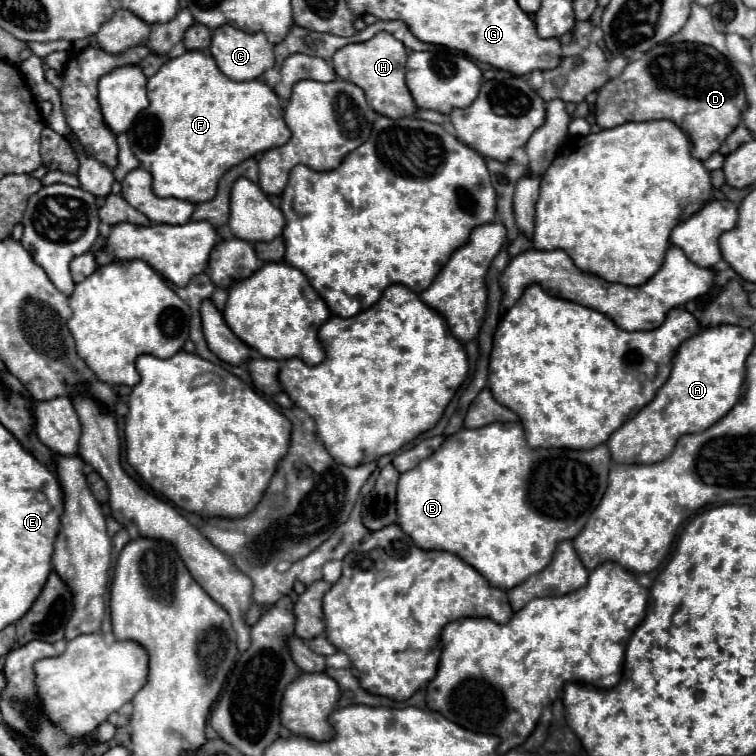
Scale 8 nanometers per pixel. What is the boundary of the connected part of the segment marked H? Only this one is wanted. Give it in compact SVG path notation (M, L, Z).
M379 32L367 42L349 44L335 52L333 56L333 68L339 78L345 78L347 82L357 84L365 90L369 106L381 116L387 118L403 118L413 116L417 112L417 106L413 102L413 96L405 84L405 62L407 62L409 50L403 42L393 38L389 32Z

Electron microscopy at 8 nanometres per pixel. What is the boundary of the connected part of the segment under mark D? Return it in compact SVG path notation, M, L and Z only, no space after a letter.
M689 42L657 44L653 50L649 50L647 54L643 54L639 60L629 62L629 64L625 66L625 70L621 72L619 78L609 80L603 88L599 88L599 92L597 92L597 102L595 102L595 104L597 104L597 124L599 124L601 128L615 128L615 126L625 124L625 122L645 122L645 120L671 120L671 122L675 122L675 124L689 136L689 140L691 140L691 144L693 144L693 156L695 156L697 160L707 160L713 152L719 150L721 142L723 142L723 140L735 130L735 126L741 122L741 112L743 112L745 106L747 106L743 86L741 86L741 90L739 90L739 74L737 74L737 70L731 66L731 62L729 62L721 52L717 52L713 46L707 46L707 44L689 44Z

